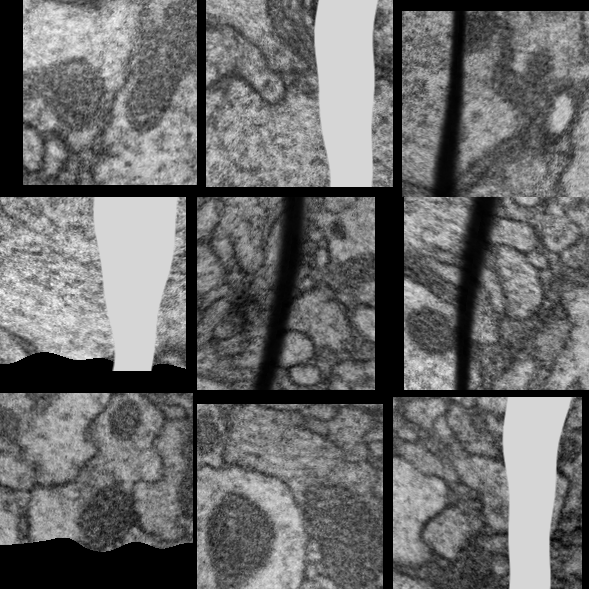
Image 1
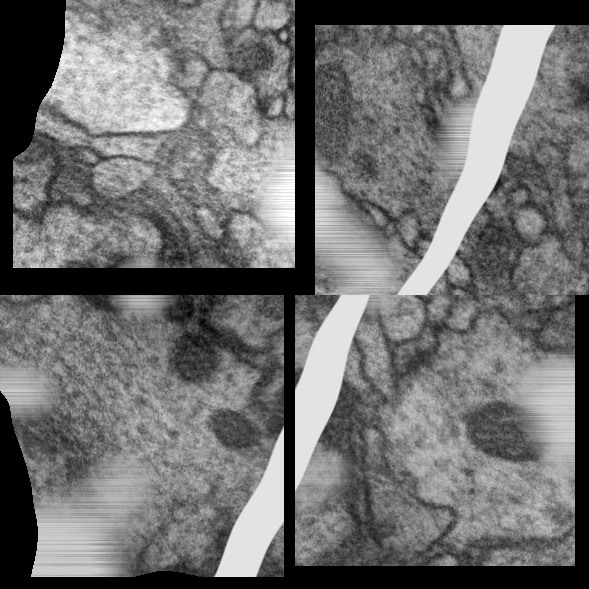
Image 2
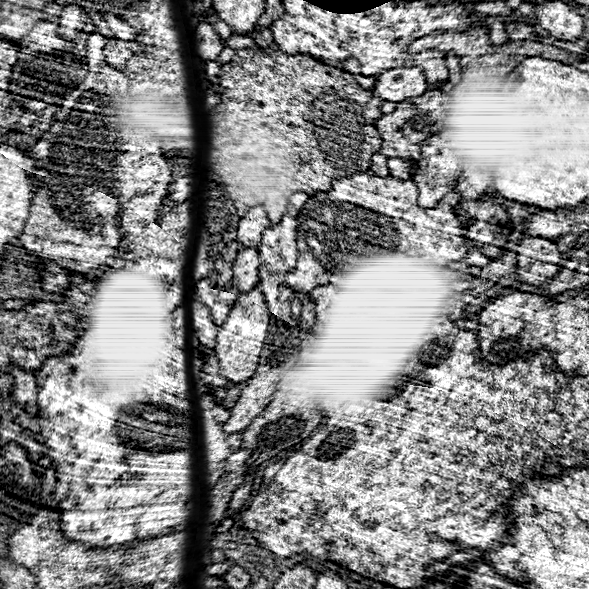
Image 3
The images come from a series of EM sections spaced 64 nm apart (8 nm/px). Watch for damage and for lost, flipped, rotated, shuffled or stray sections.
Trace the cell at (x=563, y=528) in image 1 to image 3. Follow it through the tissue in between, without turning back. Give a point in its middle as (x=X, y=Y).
(x=414, y=120)

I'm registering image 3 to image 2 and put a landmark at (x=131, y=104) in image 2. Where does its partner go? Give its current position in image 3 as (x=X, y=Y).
(x=542, y=168)

